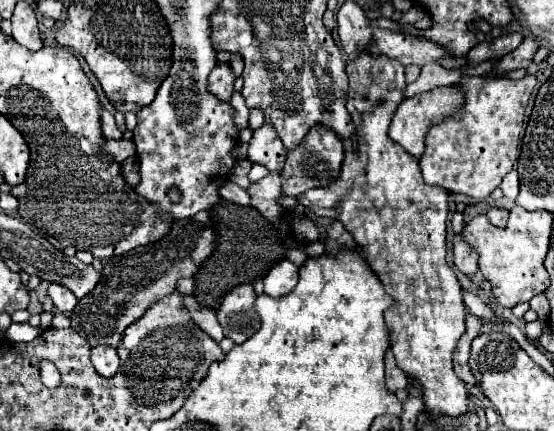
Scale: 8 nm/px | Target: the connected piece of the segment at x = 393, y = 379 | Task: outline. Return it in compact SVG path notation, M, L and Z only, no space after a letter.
M392 350L386 352L384 364L386 364L386 386L388 386L388 390L390 390L390 392L396 392L398 388L406 388L408 378L406 378L406 374L396 366L396 360L394 360Z

